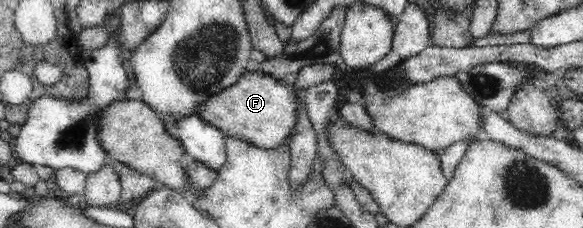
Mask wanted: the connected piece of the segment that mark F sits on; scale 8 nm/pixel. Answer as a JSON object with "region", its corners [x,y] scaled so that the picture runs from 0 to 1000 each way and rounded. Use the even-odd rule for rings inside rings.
{"region":[[[427,316],[377,408],[358,425],[336,482],[352,535],[370,553],[393,601],[403,601],[451,658],[492,636],[501,601],[511,496],[511,399],[482,355],[448,320]]]}

